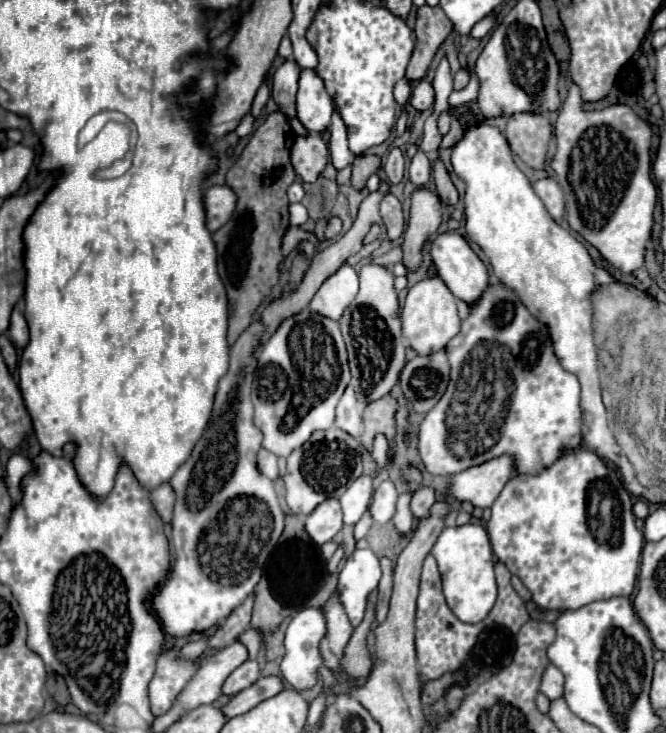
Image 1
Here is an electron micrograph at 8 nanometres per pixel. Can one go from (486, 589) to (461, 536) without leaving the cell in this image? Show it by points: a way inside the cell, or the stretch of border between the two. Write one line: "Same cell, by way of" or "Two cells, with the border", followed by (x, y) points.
Same cell, by way of (473, 589)

